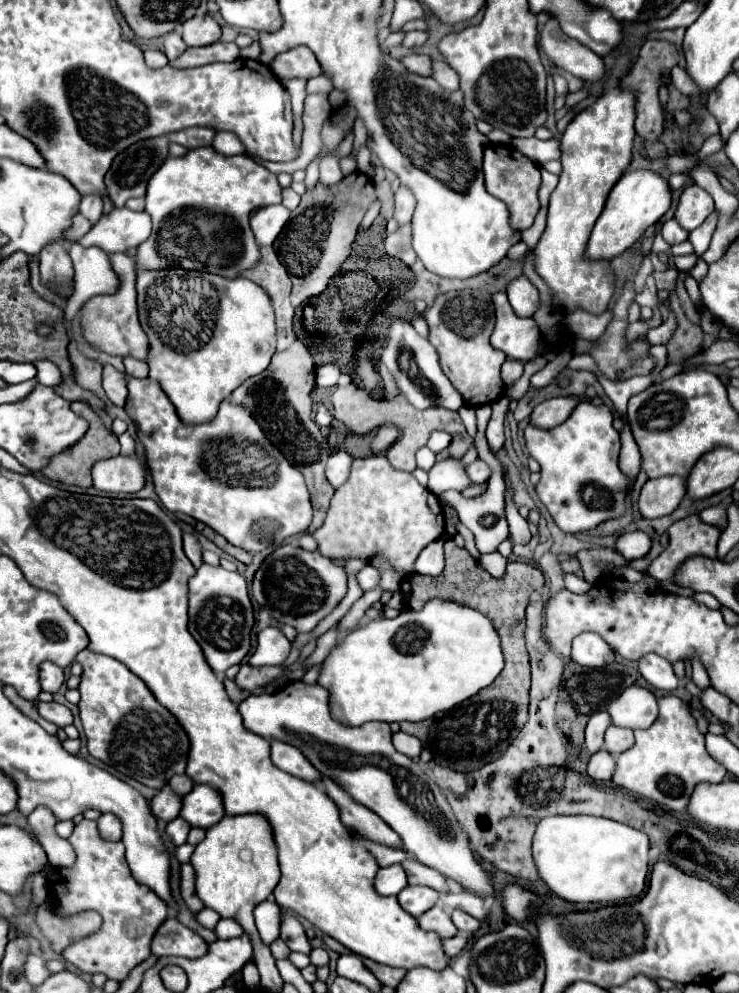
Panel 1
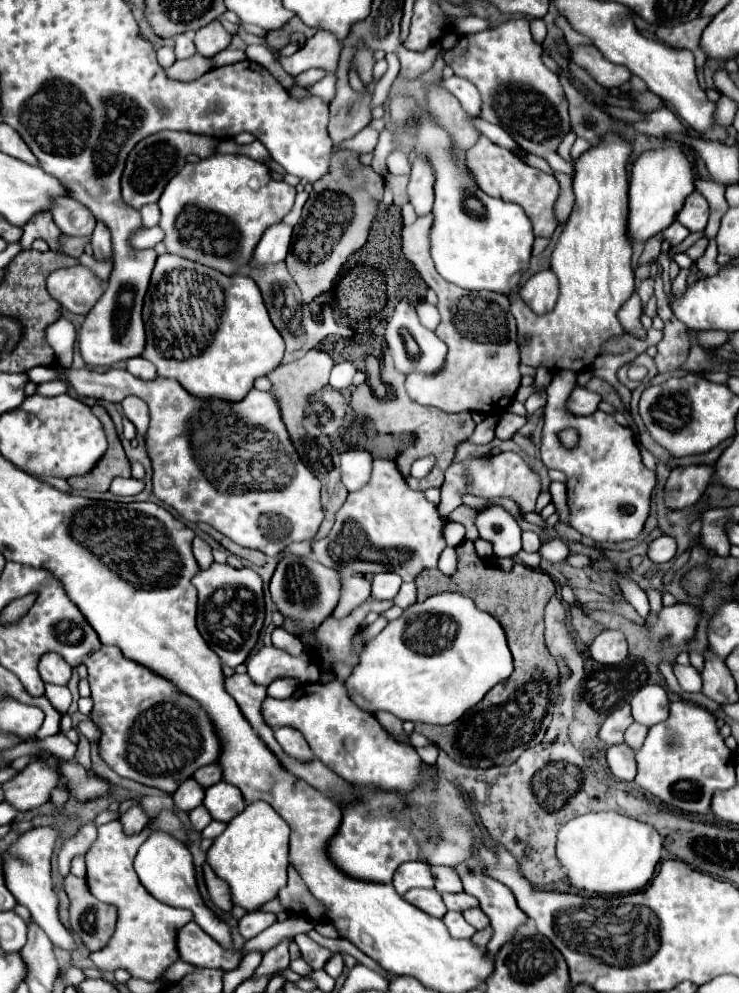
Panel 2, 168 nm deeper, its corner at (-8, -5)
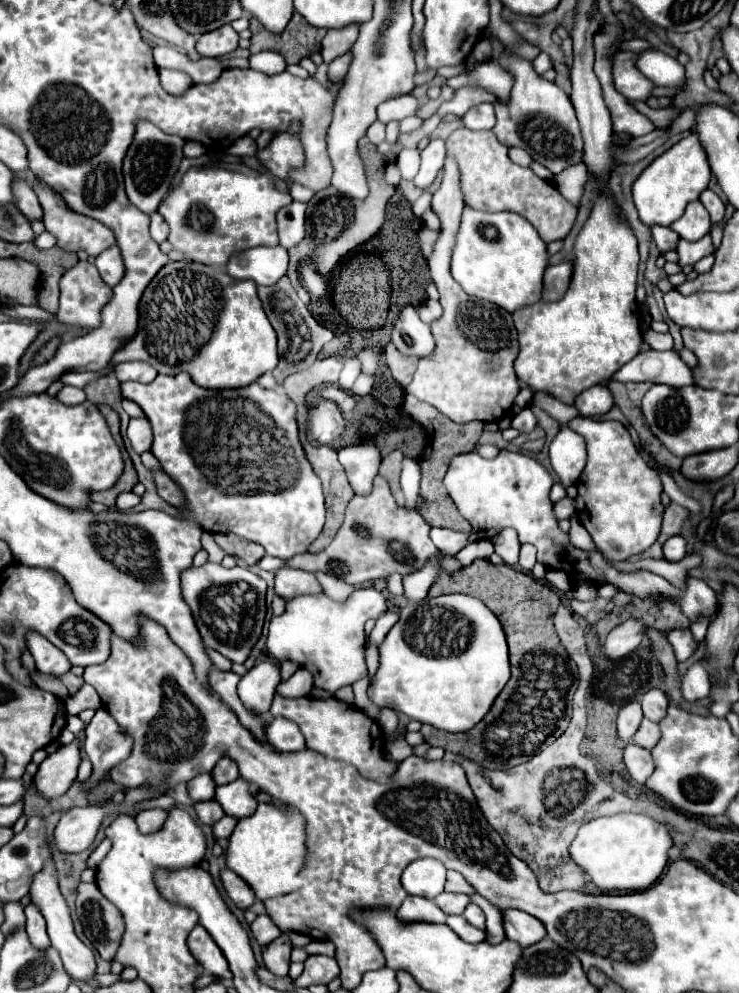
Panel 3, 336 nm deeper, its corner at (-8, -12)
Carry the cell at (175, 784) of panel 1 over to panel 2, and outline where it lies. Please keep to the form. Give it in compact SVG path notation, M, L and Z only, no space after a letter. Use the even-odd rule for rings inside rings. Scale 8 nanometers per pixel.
M217 763L205 765L205 767L197 769L197 773L195 773L193 777L195 777L203 787L211 787L211 785L219 783L221 777L223 777L223 773L221 773L221 765L217 765Z

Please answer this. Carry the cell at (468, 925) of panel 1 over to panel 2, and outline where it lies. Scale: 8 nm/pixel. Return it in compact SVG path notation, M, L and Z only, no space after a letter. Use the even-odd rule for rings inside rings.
M473 907L473 909L467 909L463 913L463 917L469 921L469 925L473 925L475 929L485 929L489 925L489 919L487 915L479 909L479 907Z

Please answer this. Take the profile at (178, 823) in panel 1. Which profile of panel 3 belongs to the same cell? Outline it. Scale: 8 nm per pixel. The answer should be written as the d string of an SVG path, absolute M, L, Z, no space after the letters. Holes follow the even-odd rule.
M207 800L207 802L199 802L195 804L195 812L197 812L197 818L201 824L215 824L217 820L221 820L225 816L223 808L215 802L215 800Z

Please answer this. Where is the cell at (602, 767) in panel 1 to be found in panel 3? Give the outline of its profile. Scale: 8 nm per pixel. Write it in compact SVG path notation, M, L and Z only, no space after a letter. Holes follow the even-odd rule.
M627 744L627 748L623 750L623 762L629 776L639 784L643 784L653 772L653 760L649 756L649 750L639 748L635 744Z

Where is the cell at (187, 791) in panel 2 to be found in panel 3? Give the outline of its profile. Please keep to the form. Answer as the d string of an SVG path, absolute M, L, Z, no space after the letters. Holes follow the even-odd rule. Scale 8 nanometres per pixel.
M201 774L187 784L187 790L193 802L205 802L215 796L215 782L211 780L211 774Z

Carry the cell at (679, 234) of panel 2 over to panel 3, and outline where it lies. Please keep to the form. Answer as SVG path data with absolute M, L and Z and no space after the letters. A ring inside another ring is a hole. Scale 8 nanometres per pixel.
M653 226L651 234L653 234L653 240L655 240L659 252L669 252L669 250L677 248L679 234L675 230L671 230L669 226Z

